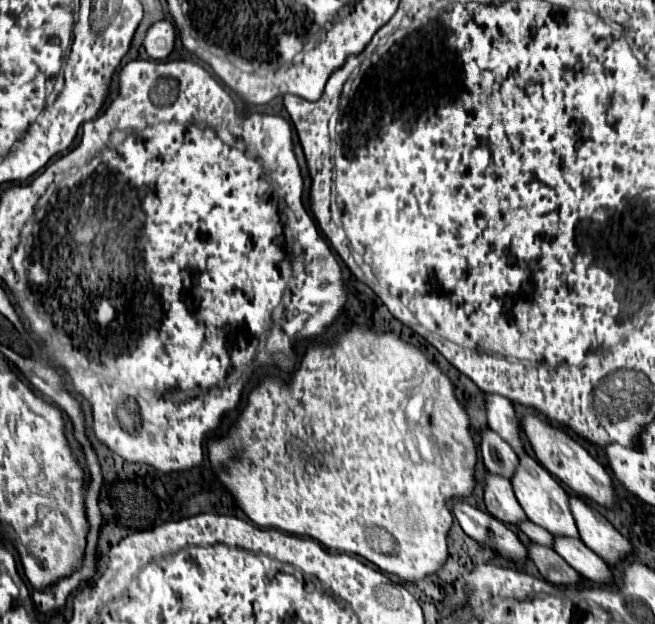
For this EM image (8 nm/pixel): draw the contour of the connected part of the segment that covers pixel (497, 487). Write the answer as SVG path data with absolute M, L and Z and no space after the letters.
M486 471L484 473L484 503L490 515L504 523L518 523L518 519L526 519L512 485L506 477Z

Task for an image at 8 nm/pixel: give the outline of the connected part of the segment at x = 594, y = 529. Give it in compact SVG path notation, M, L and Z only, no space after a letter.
M572 493L568 501L580 531L580 539L608 565L616 565L632 551L632 545L594 507L586 505L584 499Z

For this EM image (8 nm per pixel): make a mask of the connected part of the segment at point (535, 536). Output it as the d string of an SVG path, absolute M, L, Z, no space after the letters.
M526 519L526 521L520 521L518 527L528 535L530 541L538 541L538 543L542 543L542 545L552 547L552 533L546 531L544 527L540 527L540 525L536 525L536 523L528 521L528 519Z

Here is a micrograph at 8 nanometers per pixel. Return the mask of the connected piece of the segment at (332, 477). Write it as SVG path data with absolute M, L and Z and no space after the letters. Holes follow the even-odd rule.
M350 327L348 333L338 337L336 341L330 341L324 345L310 345L298 371L292 375L292 379L286 385L282 385L282 381L278 379L264 379L260 387L248 395L248 405L242 411L238 423L230 429L230 433L220 439L212 437L208 441L208 453L210 453L212 467L218 473L218 479L226 485L226 489L234 495L238 505L256 525L276 527L280 531L286 531L298 537L316 539L328 551L354 553L378 565L386 573L394 573L406 581L418 581L430 573L436 573L446 561L446 555L448 555L446 533L450 531L452 519L454 519L446 507L446 501L454 497L468 497L476 483L474 481L476 449L468 433L468 425L470 425L470 419L466 409L458 403L458 399L454 403L454 387L450 379L434 363L430 363L422 351L418 351L410 343L404 343L400 337L392 333L374 333L370 329ZM292 407L302 407L302 433L298 435L294 435L286 425L286 415ZM308 423L310 427L316 427L316 425L322 429L326 427L326 433L330 433L330 437L326 437L326 433L322 437L314 437L314 433L308 433Z

